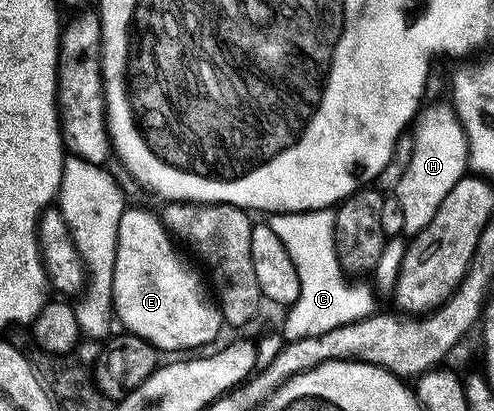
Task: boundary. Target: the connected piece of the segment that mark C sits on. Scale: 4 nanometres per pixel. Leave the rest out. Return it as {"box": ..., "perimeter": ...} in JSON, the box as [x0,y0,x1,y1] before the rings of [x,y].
{"box":[267,208,374,341],"perimeter":[[[333,208],[314,212],[274,212],[267,223],[275,230],[279,242],[287,246],[287,254],[291,254],[291,262],[295,262],[295,274],[299,274],[299,298],[285,316],[283,335],[286,341],[327,334],[327,330],[335,330],[335,326],[374,315],[372,290],[361,284],[365,282],[350,282],[341,270],[335,238],[337,213]]]}

